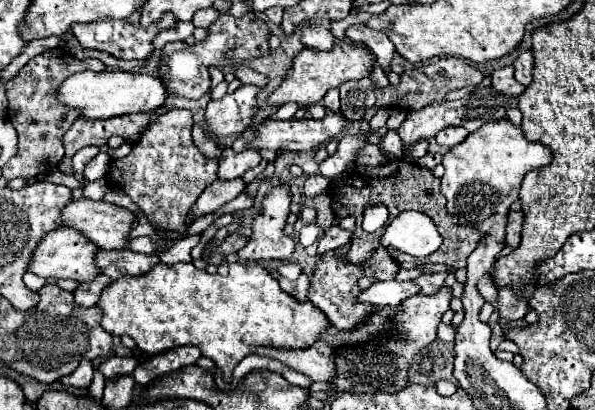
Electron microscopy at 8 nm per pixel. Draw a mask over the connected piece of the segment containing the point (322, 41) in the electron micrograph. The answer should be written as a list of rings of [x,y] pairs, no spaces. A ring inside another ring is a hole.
[[[306,25],[302,29],[302,43],[306,47],[318,49],[318,51],[332,51],[336,45],[336,37],[332,35],[330,29],[320,27],[320,25]]]

